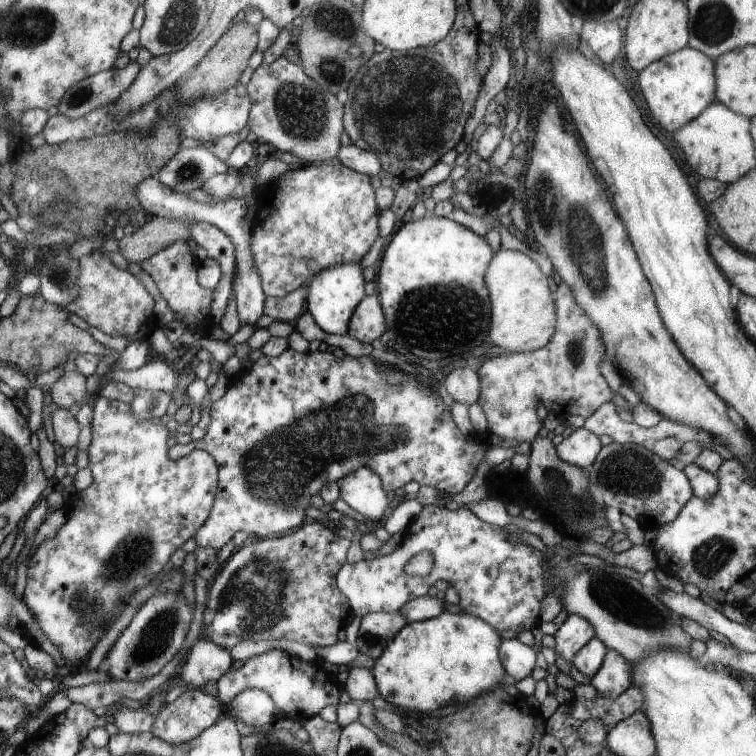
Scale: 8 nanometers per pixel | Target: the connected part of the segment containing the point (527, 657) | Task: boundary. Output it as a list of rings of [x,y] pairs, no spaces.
[[[517,638],[503,639],[500,649],[502,666],[505,666],[505,672],[508,676],[512,676],[516,683],[530,676],[538,664],[536,662],[538,656],[534,648],[520,642]]]

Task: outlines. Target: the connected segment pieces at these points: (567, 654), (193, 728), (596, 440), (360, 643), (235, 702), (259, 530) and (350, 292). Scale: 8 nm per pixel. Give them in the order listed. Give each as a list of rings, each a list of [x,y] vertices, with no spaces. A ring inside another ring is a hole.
[[[570,614],[553,635],[555,638],[554,650],[558,656],[562,656],[564,660],[570,662],[578,650],[593,640],[595,634],[594,626],[586,618],[578,616],[578,614]]]
[[[192,687],[156,713],[156,720],[154,720],[152,728],[150,728],[150,732],[154,736],[169,742],[172,746],[178,746],[200,736],[204,730],[216,724],[222,713],[221,699]]]
[[[579,427],[556,445],[558,456],[567,463],[588,469],[601,452],[600,437]]]
[[[399,611],[366,614],[361,620],[355,643],[358,652],[377,660],[406,624],[406,618]]]
[[[260,688],[242,690],[228,702],[227,710],[234,718],[240,718],[255,728],[277,722],[283,716],[270,694]]]
[[[288,347],[277,357],[262,355],[252,366],[242,367],[234,373],[226,382],[225,394],[211,404],[211,422],[206,435],[170,448],[173,460],[196,449],[210,450],[209,453],[218,458],[218,502],[214,496],[214,514],[209,514],[208,520],[194,536],[198,547],[220,551],[238,530],[260,539],[299,528],[304,512],[310,506],[310,498],[319,494],[322,486],[340,481],[363,465],[380,476],[386,492],[398,490],[413,480],[448,495],[464,490],[472,474],[477,472],[476,462],[480,464],[484,452],[488,452],[486,444],[480,444],[478,440],[476,446],[476,442],[470,440],[474,436],[460,434],[460,428],[456,428],[450,414],[450,406],[428,380],[411,371],[406,372],[400,366],[398,370],[382,370],[378,361],[376,352],[360,358],[345,354],[333,357],[328,351],[300,353]]]
[[[346,262],[346,264],[336,264],[310,278],[308,286],[308,312],[313,314],[317,324],[328,334],[338,334],[344,336],[348,333],[350,318],[353,318],[354,310],[361,304],[364,293],[364,276],[360,262]]]

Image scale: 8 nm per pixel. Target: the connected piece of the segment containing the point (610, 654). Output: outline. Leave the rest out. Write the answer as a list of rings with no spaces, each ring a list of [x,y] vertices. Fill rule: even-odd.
[[[607,649],[602,666],[591,678],[591,684],[601,697],[614,700],[630,688],[632,663],[614,649]]]

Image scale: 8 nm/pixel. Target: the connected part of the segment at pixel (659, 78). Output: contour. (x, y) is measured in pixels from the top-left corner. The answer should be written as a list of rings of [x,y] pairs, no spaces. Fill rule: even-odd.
[[[686,46],[654,61],[639,72],[638,84],[658,124],[674,132],[688,125],[717,100],[714,62],[702,51]]]

